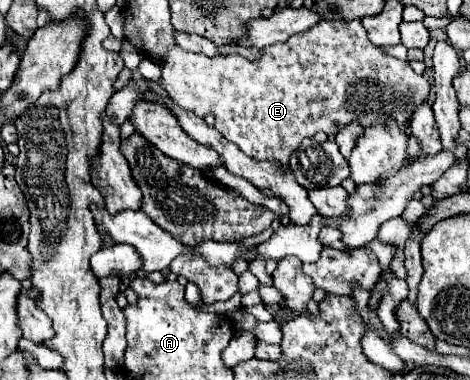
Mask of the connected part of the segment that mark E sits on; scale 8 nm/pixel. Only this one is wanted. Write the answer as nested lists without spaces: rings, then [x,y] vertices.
[[[358,19],[354,21],[320,21],[320,25],[314,25],[308,33],[304,35],[298,35],[298,37],[290,37],[290,41],[282,43],[282,45],[270,45],[262,51],[262,57],[258,61],[248,61],[240,55],[220,55],[220,57],[206,57],[206,55],[200,55],[200,53],[188,53],[184,49],[180,49],[178,45],[173,45],[168,49],[168,57],[166,57],[166,63],[164,63],[164,69],[162,69],[162,85],[164,89],[168,89],[168,95],[182,107],[182,109],[190,109],[194,111],[196,115],[204,117],[206,113],[214,113],[216,115],[216,121],[214,121],[214,127],[232,143],[236,143],[244,153],[248,153],[252,159],[274,159],[274,161],[280,161],[282,165],[288,165],[288,157],[292,151],[296,151],[296,147],[302,143],[302,139],[306,137],[312,137],[316,131],[324,131],[326,135],[336,135],[338,129],[350,125],[352,121],[358,121],[364,129],[368,129],[374,119],[378,121],[378,117],[384,117],[384,119],[394,119],[398,129],[408,133],[408,123],[410,123],[410,117],[414,113],[414,109],[422,103],[428,101],[428,95],[430,95],[430,83],[424,75],[418,75],[412,71],[412,67],[408,65],[408,61],[400,61],[400,59],[394,59],[390,55],[386,55],[384,51],[380,51],[376,45],[370,43],[368,35],[366,35],[366,29],[362,27],[362,23]]]

